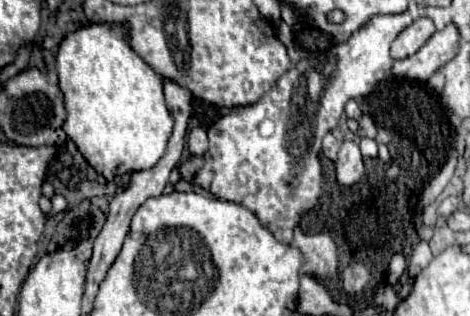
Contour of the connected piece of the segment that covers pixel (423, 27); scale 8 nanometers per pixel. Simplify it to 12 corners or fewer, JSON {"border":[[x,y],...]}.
{"border":[[419,17],[391,45],[395,59],[417,53],[435,33],[429,17]]}

